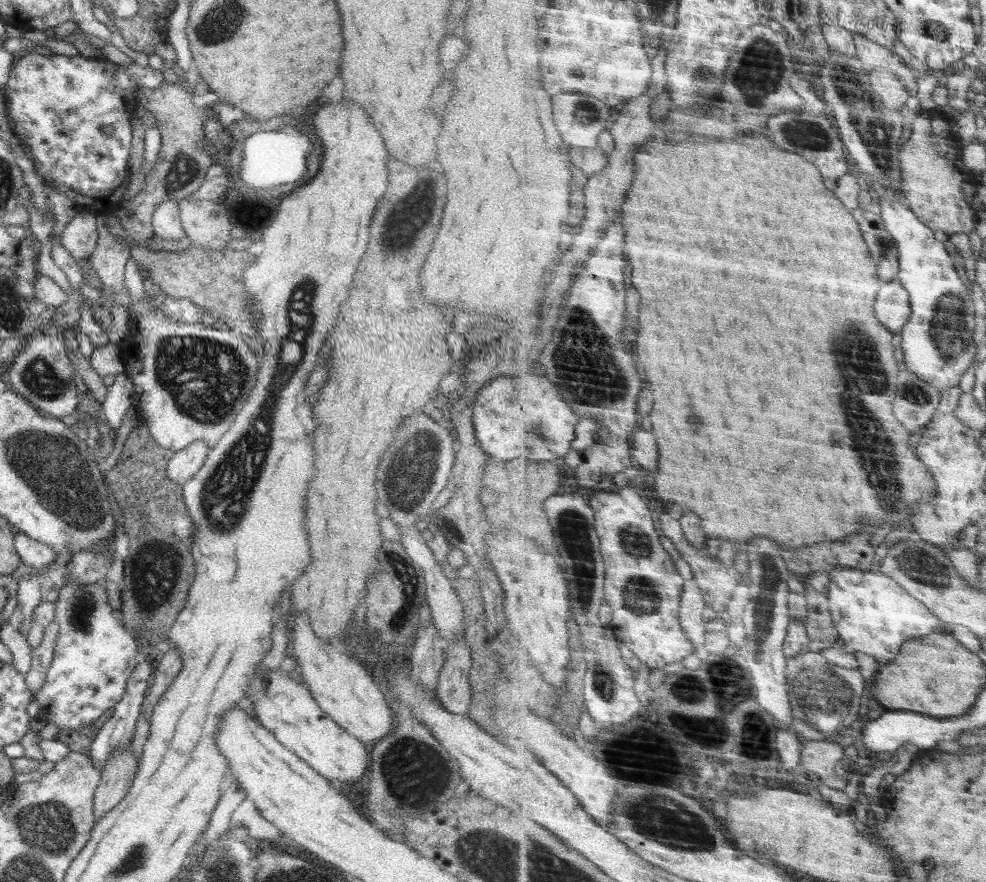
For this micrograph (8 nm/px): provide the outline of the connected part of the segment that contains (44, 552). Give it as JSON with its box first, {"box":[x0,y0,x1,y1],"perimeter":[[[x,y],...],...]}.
{"box":[14,532,58,568],"perimeter":[[[16,532],[14,535],[14,548],[20,555],[20,560],[32,568],[47,567],[56,560],[58,555],[50,545],[46,545],[46,543],[42,543],[22,532]]]}

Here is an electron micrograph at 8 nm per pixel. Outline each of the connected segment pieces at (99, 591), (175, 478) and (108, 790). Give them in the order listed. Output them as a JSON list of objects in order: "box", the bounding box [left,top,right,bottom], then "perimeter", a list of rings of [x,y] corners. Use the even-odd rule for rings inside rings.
[{"box":[33,581,140,729],"perimeter":[[[66,581],[64,586],[59,586],[57,590],[59,598],[55,603],[53,621],[60,628],[58,640],[45,683],[33,694],[33,698],[40,703],[40,719],[44,718],[46,723],[53,722],[60,729],[78,729],[94,723],[122,698],[128,677],[138,664],[136,655],[140,641],[114,616],[114,609],[108,602],[108,592],[104,586],[97,582],[82,584],[78,581]]]},{"box":[167,440,210,484],"perimeter":[[[196,440],[184,449],[173,454],[167,467],[167,475],[173,482],[184,484],[196,475],[196,472],[204,465],[210,448],[206,441]]]},{"box":[94,746,138,822],"perimeter":[[[129,746],[112,749],[108,758],[94,795],[94,822],[126,797],[137,771],[138,759]]]}]

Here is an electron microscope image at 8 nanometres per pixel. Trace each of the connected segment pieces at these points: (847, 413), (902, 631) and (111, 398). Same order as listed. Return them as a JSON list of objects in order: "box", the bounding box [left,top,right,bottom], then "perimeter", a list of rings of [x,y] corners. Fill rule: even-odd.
[{"box":[624,134,939,548],"perimeter":[[[750,134],[736,140],[706,142],[706,144],[688,142],[688,144],[678,144],[678,146],[666,144],[662,140],[654,140],[652,144],[642,146],[642,152],[638,154],[636,162],[638,162],[638,178],[624,208],[626,212],[624,218],[628,226],[626,248],[634,264],[634,270],[632,270],[634,286],[638,284],[640,292],[644,294],[644,300],[648,300],[648,304],[644,304],[644,324],[648,324],[648,328],[644,328],[642,358],[644,358],[644,364],[648,364],[648,372],[652,372],[652,380],[656,380],[656,388],[660,388],[656,390],[660,396],[660,400],[656,402],[656,414],[660,414],[660,420],[656,422],[660,424],[654,424],[654,426],[660,438],[658,440],[660,448],[662,448],[660,472],[655,472],[655,486],[661,500],[674,505],[680,511],[698,512],[709,538],[722,539],[726,544],[739,540],[743,543],[743,547],[746,545],[744,542],[750,542],[758,536],[768,536],[792,548],[804,547],[820,542],[840,541],[851,534],[862,534],[862,526],[869,524],[869,519],[872,518],[878,520],[879,525],[884,521],[889,521],[885,523],[893,527],[900,525],[900,522],[890,522],[890,520],[906,520],[906,518],[912,520],[912,506],[908,504],[934,500],[938,496],[939,482],[936,482],[932,470],[918,458],[916,448],[910,446],[912,432],[894,414],[901,371],[900,362],[896,360],[894,332],[890,332],[876,318],[876,298],[882,288],[882,280],[878,274],[879,266],[874,262],[870,245],[865,239],[858,219],[840,200],[840,197],[836,196],[827,184],[824,184],[824,175],[818,170],[819,165],[800,154],[782,150],[766,134]],[[766,260],[772,264],[770,278],[768,278],[768,270],[764,270]],[[752,286],[754,288],[758,286],[758,294],[744,292]],[[762,400],[768,400],[770,404],[768,412],[760,412],[764,410]],[[672,402],[674,404],[678,402],[678,408],[674,406],[674,412],[670,410]],[[822,436],[832,442],[814,442],[814,440],[820,440]],[[730,490],[738,490],[736,504],[734,504],[734,496],[730,496],[732,494]]]},{"box":[830,566,946,663],"perimeter":[[[840,566],[832,571],[830,591],[830,610],[848,652],[865,652],[888,663],[912,638],[946,630],[945,620],[936,616],[924,601],[912,596],[902,583],[884,571]]]},{"box":[102,372,137,433],"perimeter":[[[125,372],[115,374],[114,383],[108,386],[108,394],[102,402],[102,416],[116,433],[124,422],[126,412],[135,405],[132,394],[137,391]]]}]

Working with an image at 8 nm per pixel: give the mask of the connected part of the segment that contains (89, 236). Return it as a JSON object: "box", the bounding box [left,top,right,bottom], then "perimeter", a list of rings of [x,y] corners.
{"box":[60,212,97,260],"perimeter":[[[80,212],[68,222],[60,235],[61,244],[75,260],[89,258],[97,246],[97,215]]]}

